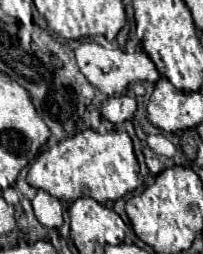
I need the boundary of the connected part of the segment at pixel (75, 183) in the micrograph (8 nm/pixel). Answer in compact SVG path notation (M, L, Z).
M84 130L40 152L40 156L30 166L26 180L30 186L42 188L44 192L64 202L74 202L83 196L91 196L100 204L106 204L136 190L140 186L138 174L140 166L126 130L112 130L106 134L98 134L96 130Z

